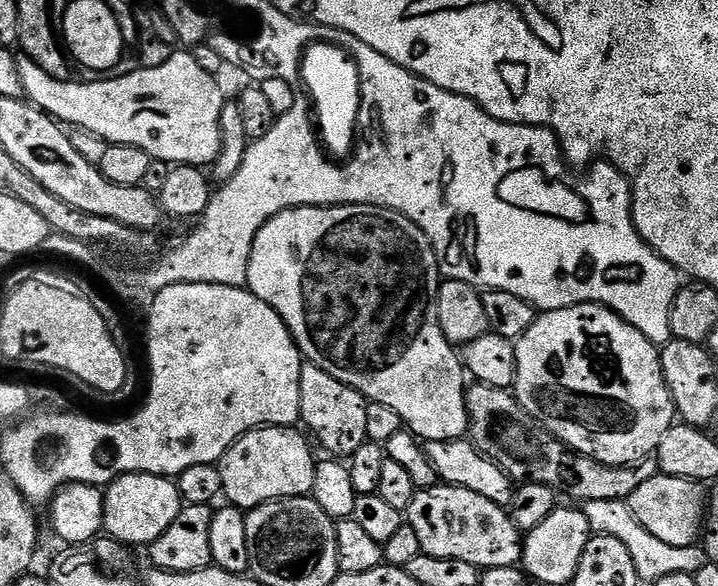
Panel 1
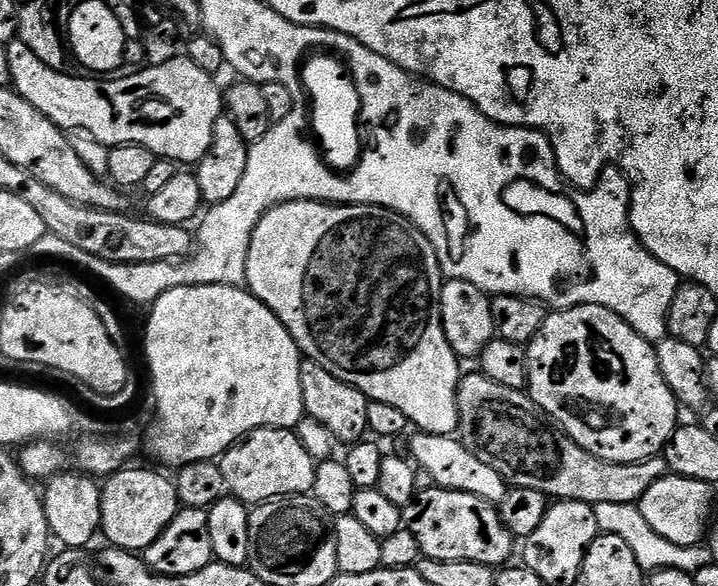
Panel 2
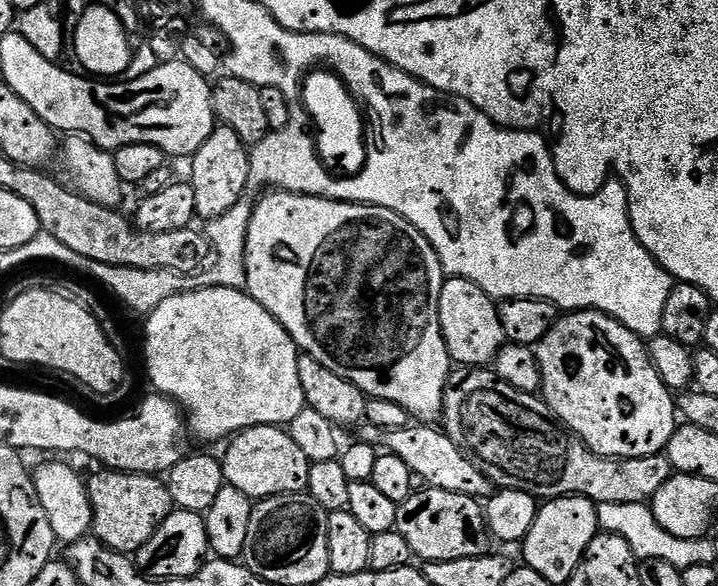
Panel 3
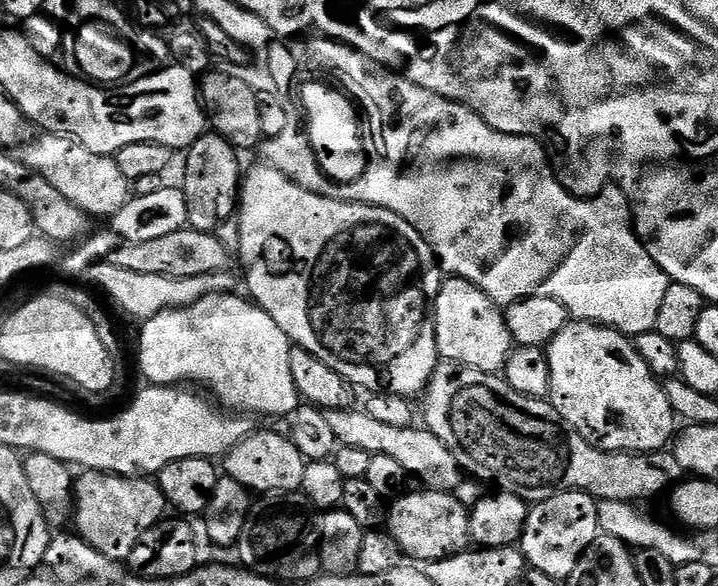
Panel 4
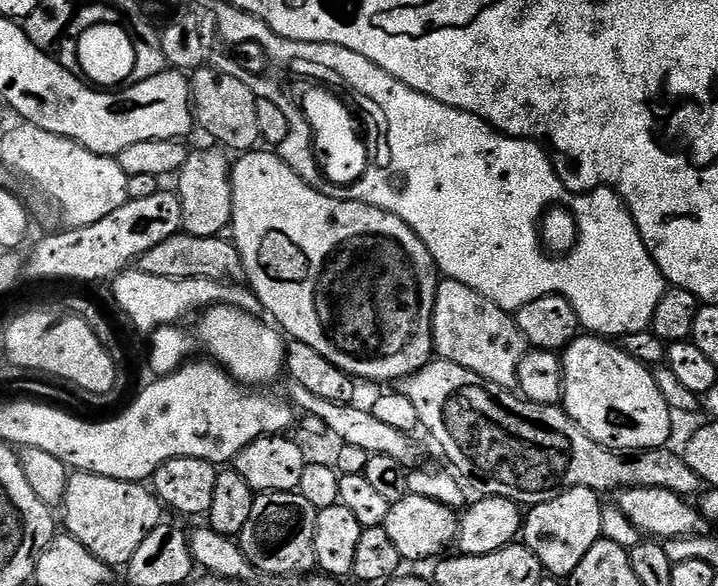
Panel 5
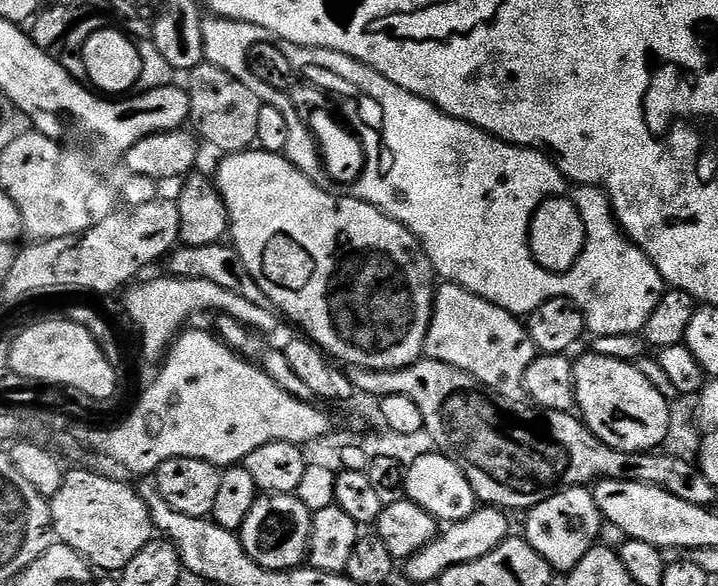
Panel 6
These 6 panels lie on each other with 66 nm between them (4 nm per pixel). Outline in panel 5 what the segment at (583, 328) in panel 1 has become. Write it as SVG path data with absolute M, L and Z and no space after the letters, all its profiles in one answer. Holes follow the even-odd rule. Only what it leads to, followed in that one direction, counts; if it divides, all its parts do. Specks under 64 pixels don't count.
M580 334L563 349L564 394L562 407L568 417L594 442L616 452L641 452L644 448L662 448L672 436L674 413L668 407L662 390L658 390L655 375L649 365L639 364L630 354L624 352L619 343L595 334Z

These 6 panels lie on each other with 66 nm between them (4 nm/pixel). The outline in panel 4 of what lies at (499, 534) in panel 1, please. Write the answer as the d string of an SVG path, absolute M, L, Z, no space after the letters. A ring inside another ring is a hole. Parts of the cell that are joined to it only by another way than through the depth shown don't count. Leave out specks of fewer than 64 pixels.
M409 491L391 501L386 517L386 531L402 546L405 557L431 562L469 551L472 538L469 505L464 505L459 495L450 492L419 491Z

